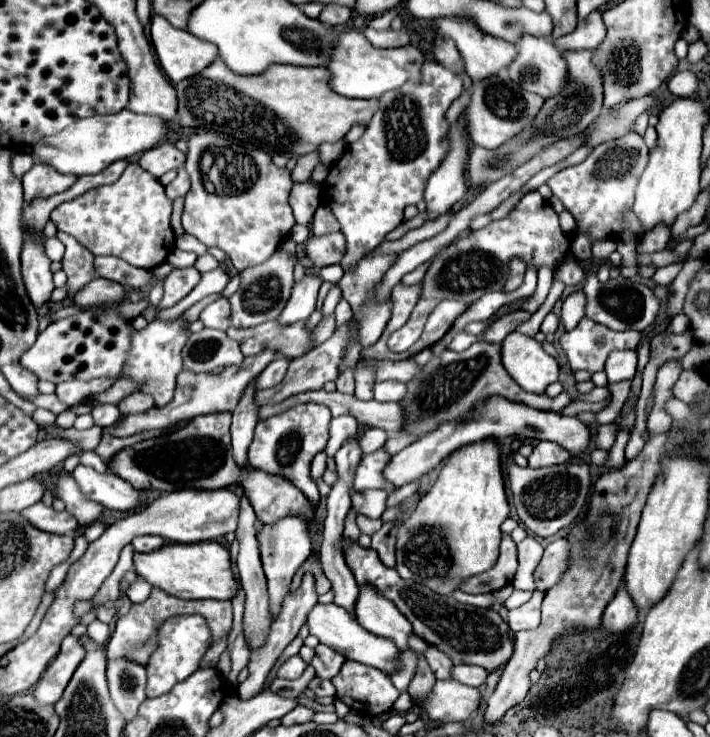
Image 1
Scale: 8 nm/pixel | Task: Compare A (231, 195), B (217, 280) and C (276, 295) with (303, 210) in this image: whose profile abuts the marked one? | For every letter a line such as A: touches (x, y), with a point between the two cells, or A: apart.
A: touches (290, 204)
B: apart
C: apart

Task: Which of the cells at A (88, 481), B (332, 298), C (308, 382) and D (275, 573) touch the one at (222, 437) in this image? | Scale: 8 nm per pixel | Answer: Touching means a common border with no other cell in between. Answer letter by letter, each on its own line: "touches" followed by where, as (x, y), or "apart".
A: touches (127, 481)
B: apart
C: apart
D: touches (288, 515)

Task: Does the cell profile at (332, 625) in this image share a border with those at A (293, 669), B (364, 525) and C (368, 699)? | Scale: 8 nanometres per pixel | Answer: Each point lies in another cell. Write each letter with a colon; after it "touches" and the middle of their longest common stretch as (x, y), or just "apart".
A: apart
B: apart
C: touches (367, 665)

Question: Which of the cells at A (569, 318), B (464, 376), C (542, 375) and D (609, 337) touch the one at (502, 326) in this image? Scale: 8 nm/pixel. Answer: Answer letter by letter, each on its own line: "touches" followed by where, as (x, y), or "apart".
A: apart
B: touches (490, 342)
C: touches (507, 335)
D: apart

